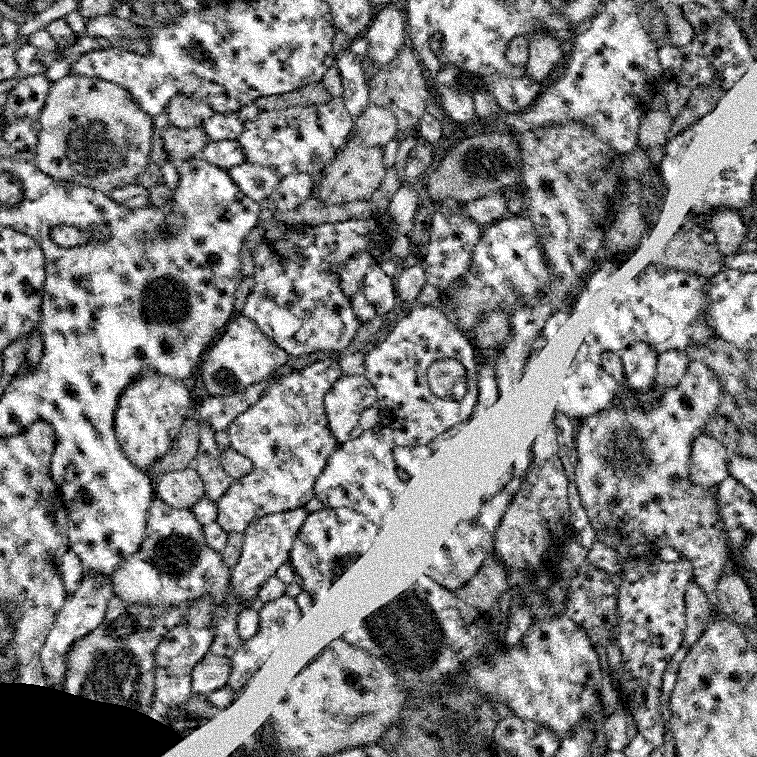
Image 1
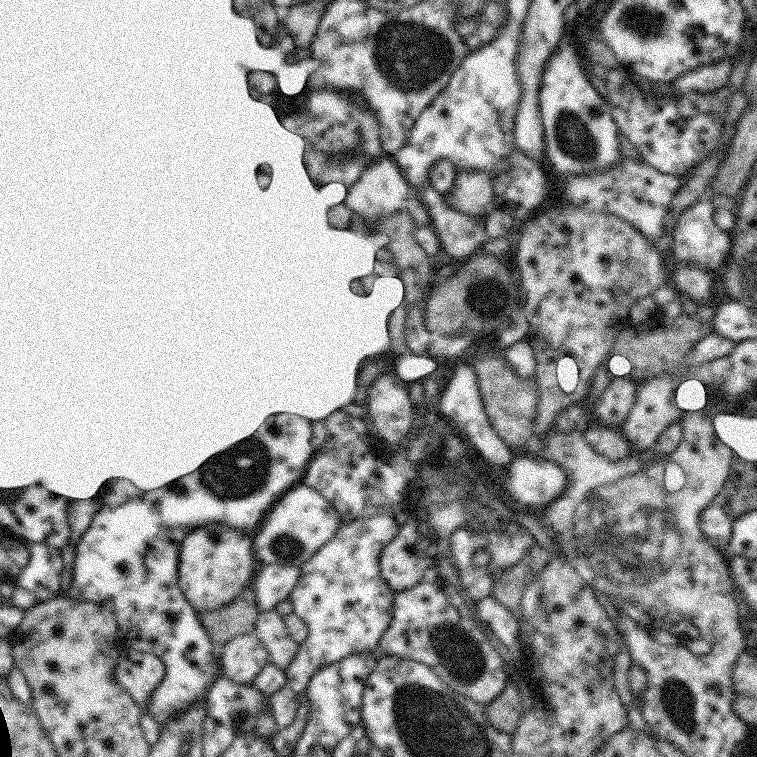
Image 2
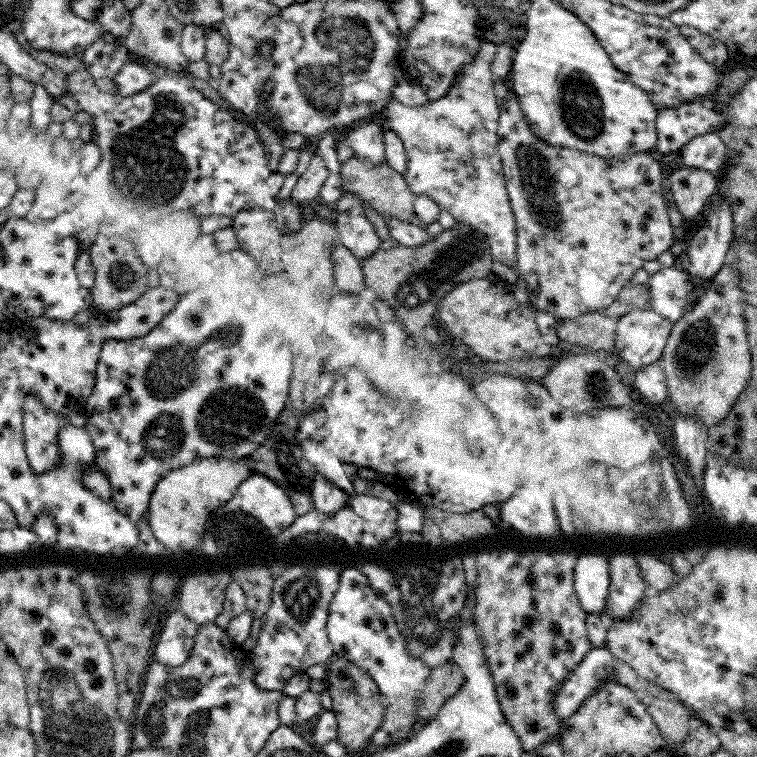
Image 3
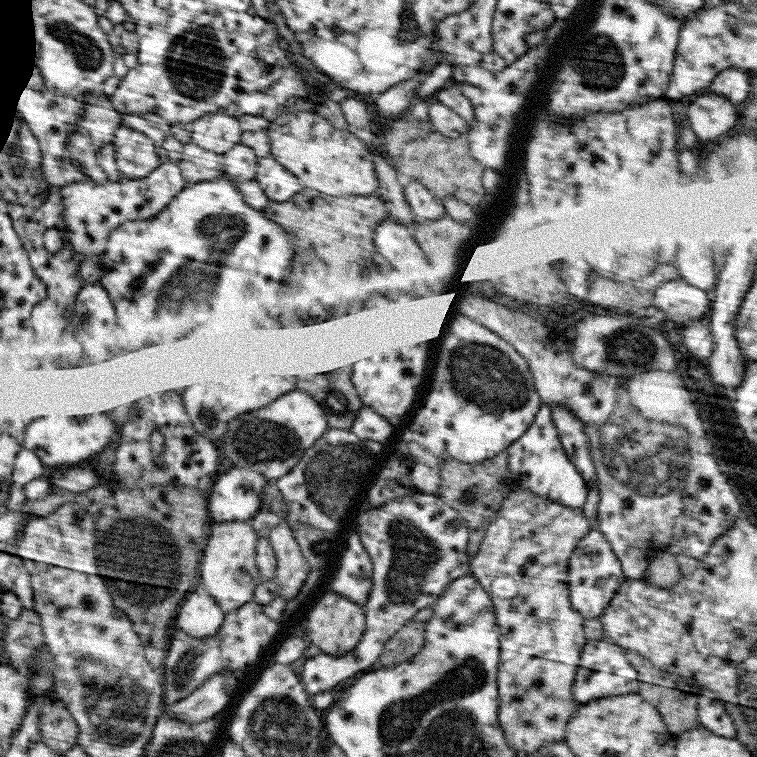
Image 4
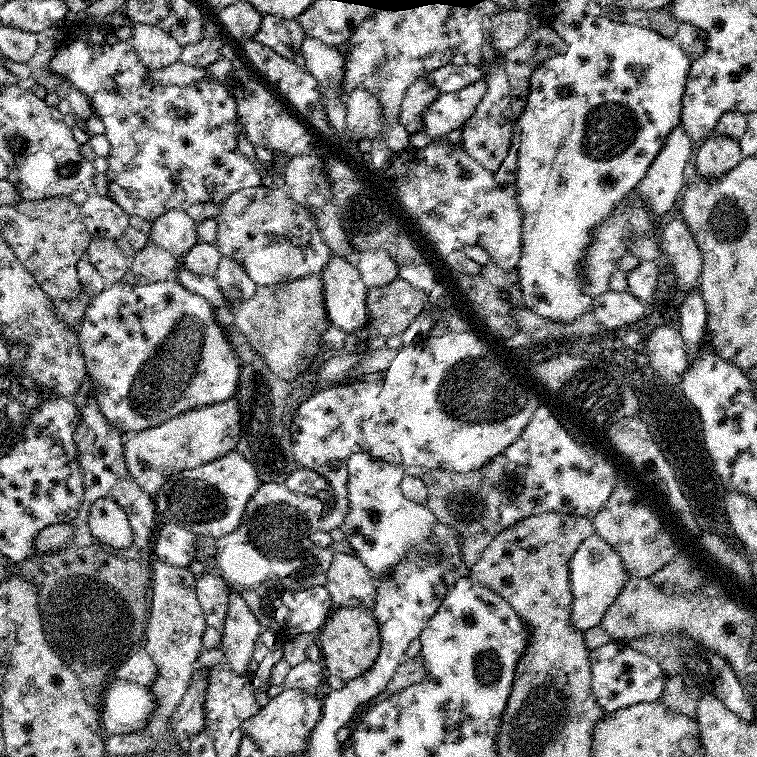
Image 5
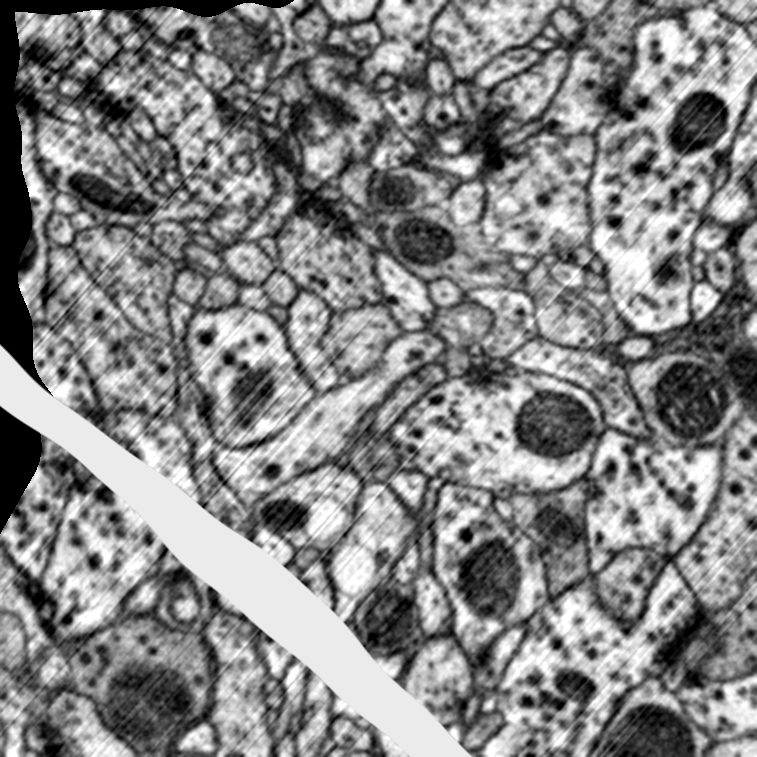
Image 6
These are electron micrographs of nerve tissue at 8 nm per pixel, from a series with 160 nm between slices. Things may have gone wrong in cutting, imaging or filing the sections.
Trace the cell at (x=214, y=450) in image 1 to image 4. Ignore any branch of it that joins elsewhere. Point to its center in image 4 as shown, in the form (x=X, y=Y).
(x=294, y=569)

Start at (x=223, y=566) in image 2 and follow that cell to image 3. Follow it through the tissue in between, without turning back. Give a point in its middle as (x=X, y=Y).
(x=179, y=514)

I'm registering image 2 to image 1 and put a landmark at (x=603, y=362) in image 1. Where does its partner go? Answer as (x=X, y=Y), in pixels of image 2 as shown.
(x=597, y=451)

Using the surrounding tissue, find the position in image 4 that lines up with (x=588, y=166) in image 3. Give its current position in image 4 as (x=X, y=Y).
(x=603, y=105)

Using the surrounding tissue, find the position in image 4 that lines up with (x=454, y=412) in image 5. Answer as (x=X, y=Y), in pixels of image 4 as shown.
(x=453, y=402)

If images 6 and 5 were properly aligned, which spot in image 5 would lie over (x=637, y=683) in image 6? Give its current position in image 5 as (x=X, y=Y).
(x=548, y=650)

